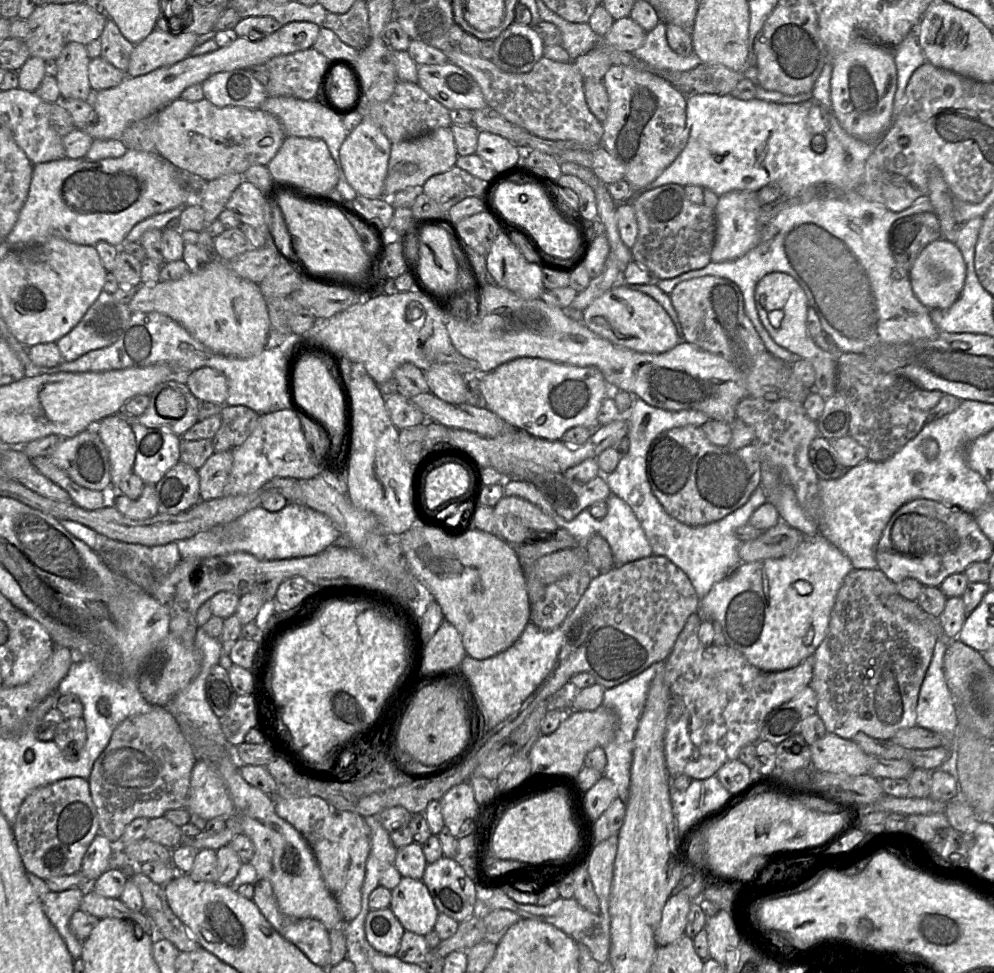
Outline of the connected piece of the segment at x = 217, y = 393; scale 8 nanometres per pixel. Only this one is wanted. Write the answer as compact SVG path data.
M202 367L189 373L185 383L200 401L226 405L228 385L222 372L211 367Z

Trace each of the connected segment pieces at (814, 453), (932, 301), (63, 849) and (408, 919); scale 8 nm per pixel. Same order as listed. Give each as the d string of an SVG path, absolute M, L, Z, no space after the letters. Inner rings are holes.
M817 436L809 445L809 460L819 479L832 480L842 477L847 468L840 462L829 441Z
M938 239L928 244L909 271L912 290L918 300L930 310L947 309L959 298L966 278L966 264L954 243Z
M68 778L36 789L23 801L12 829L27 872L44 881L79 872L86 851L99 833L88 780Z
M402 877L399 884L391 890L389 907L406 931L424 936L434 930L439 911L422 880Z

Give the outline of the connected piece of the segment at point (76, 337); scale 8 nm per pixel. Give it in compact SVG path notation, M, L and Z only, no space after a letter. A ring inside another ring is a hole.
M102 292L80 322L56 342L63 362L72 362L90 351L105 348L115 343L127 327L131 316L132 312L128 305L121 304L112 295Z

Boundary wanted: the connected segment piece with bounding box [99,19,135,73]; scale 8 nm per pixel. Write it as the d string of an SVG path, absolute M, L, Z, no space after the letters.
M108 19L106 21L99 41L101 43L100 57L108 61L123 73L126 73L135 45L129 42L122 35L118 26L113 20Z

